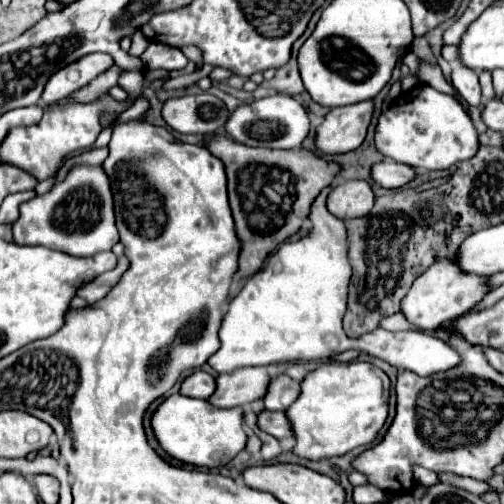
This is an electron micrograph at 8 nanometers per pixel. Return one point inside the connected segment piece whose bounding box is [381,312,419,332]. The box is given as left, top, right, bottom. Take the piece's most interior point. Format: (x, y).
(396, 322)

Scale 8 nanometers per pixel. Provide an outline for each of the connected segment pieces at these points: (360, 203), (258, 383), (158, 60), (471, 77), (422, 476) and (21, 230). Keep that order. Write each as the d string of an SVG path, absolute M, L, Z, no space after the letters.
M349 180L331 188L327 196L327 210L341 220L351 220L365 216L373 208L373 202L375 196L369 182Z
M265 366L263 368L239 368L231 374L221 374L217 376L217 390L209 398L209 402L219 408L245 406L267 394L269 380L271 376Z
M151 42L149 48L141 54L141 62L143 62L143 68L147 70L165 68L171 72L171 70L183 70L189 60L185 58L185 54L181 54L179 48Z
M455 66L451 72L451 84L471 106L481 104L481 86L477 72L471 72L467 66Z
M420 466L413 467L415 480L423 486L429 487L439 483L438 475L434 472L428 472L425 468Z
M83 164L73 166L65 180L55 184L51 192L21 204L21 216L13 224L13 238L17 244L41 244L81 258L111 250L119 242L119 232L115 226L111 182L107 180L103 168Z

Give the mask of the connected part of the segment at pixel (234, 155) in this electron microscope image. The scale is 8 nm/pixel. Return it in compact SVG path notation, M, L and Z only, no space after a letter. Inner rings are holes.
M209 134L205 144L207 150L217 156L227 174L229 204L237 226L237 236L241 240L239 272L237 278L259 272L265 258L289 236L293 236L303 220L309 216L311 202L319 196L323 188L335 182L341 166L319 158L311 150L271 150L271 148L251 148L233 142L221 134Z

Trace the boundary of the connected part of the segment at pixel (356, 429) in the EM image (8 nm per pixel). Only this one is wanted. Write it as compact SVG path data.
M329 362L305 376L301 382L301 396L287 410L287 414L271 410L261 412L259 428L277 440L293 438L295 432L297 442L293 452L303 458L319 460L327 456L341 456L357 446L365 446L375 440L389 414L389 388L391 382L387 374L369 362Z

